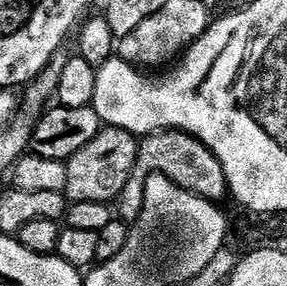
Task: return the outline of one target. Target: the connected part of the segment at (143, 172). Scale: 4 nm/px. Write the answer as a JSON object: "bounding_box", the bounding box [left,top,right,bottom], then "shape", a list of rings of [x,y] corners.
{"bounding_box":[117,130,229,224],"shape":[[[162,130],[158,134],[148,134],[139,143],[137,164],[129,176],[129,184],[125,184],[117,199],[117,214],[122,221],[128,224],[138,223],[145,200],[145,180],[150,174],[163,174],[182,190],[190,190],[197,197],[208,198],[216,204],[222,203],[222,198],[226,199],[229,194],[226,174],[217,156],[201,139],[181,130]]]}

